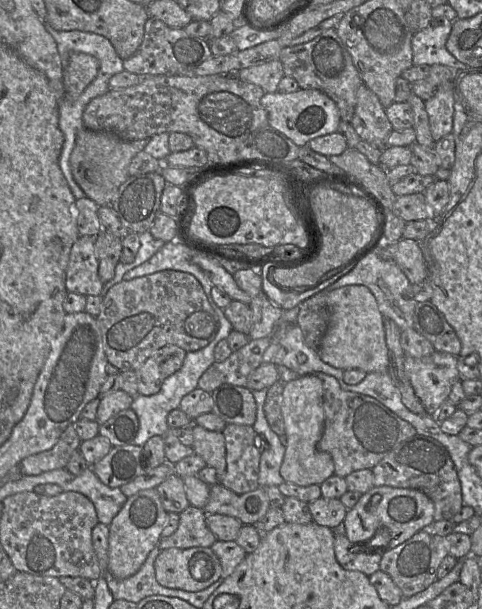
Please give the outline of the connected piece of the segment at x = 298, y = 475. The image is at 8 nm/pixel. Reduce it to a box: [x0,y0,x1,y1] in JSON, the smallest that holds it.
[280,375,335,487]

